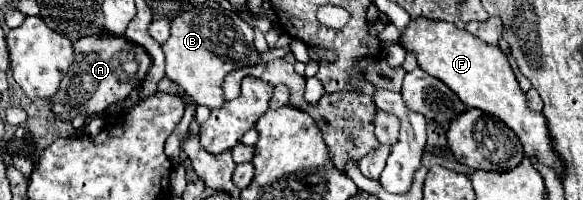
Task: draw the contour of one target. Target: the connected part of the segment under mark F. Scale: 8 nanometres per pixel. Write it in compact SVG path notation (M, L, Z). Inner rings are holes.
M427 18L411 20L399 42L407 52L415 52L419 66L427 74L443 80L465 106L499 116L511 130L515 130L515 134L519 134L525 154L529 158L539 158L545 166L551 166L555 174L559 174L559 180L563 180L565 166L551 144L547 120L543 118L543 112L535 114L535 110L527 110L525 92L519 88L507 54L499 46L483 44L481 38L475 38L467 30L459 30L451 22L435 22Z

